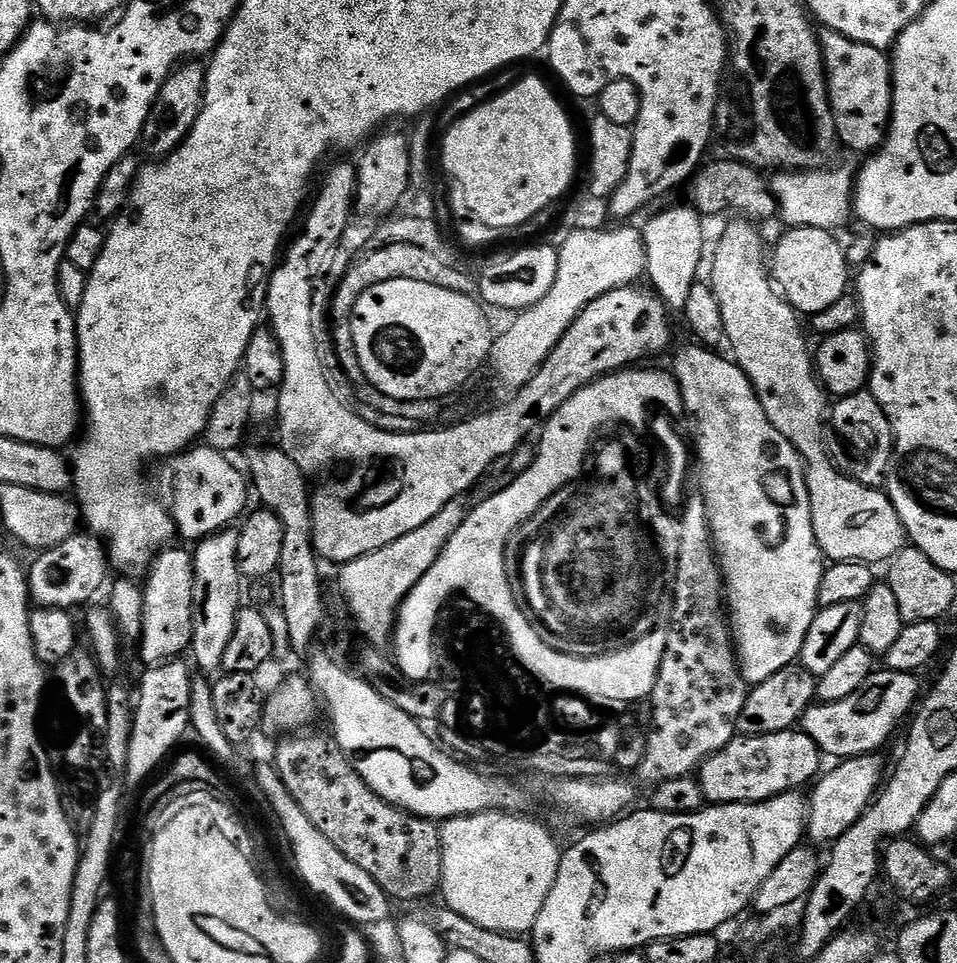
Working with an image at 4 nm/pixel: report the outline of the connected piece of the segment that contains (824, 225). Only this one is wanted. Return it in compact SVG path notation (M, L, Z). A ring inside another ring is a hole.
M828 168L811 170L780 170L771 177L770 187L779 219L785 220L785 225L794 228L817 228L832 232L840 228L854 216L854 181L858 175L857 169L840 168L832 172Z

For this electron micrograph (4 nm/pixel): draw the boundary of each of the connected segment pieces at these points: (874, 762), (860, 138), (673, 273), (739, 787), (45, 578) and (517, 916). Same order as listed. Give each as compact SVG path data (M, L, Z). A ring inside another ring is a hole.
M869 754L841 760L835 765L837 768L830 769L828 773L825 771L815 781L811 789L812 796L810 795L808 800L806 825L807 839L813 845L821 846L820 844L824 843L827 845L829 842L836 841L842 834L846 834L846 830L850 830L850 826L858 822L858 818L866 811L868 805L876 799L878 789L886 776L886 768L884 772L884 764L879 760L880 758L879 755Z
M824 28L819 33L819 38L824 69L828 75L828 97L834 114L839 143L843 147L845 144L852 152L871 154L883 144L888 134L888 122L892 119L892 61L889 53L882 48L854 42L846 38L846 34L838 34L829 28Z
M685 206L685 208L668 208L665 212L660 212L657 216L652 216L648 220L648 225L643 225L642 231L644 233L644 249L646 250L646 280L649 280L653 284L651 287L654 289L655 295L659 296L664 301L665 305L672 310L683 310L686 306L686 298L690 298L690 290L698 283L698 277L696 276L700 272L700 263L705 263L706 252L704 256L704 224L705 221L702 219L699 212L691 206Z
M799 730L761 736L738 734L700 765L698 779L709 805L756 804L783 792L803 789L803 784L811 785L821 771L820 760L822 753L814 738Z
M78 532L66 542L56 547L41 551L36 562L28 568L28 593L33 605L41 608L63 608L70 610L78 604L90 601L100 590L106 580L106 572L110 570L105 543L96 535L88 532Z
M497 810L495 812L479 812L473 816L455 816L452 820L445 820L439 825L440 830L440 841L442 842L442 874L439 885L439 891L444 892L443 903L447 907L453 908L458 914L462 914L462 918L470 918L470 922L474 922L474 926L482 926L482 930L498 930L502 934L510 934L511 936L523 937L525 934L531 933L534 922L538 918L538 914L542 914L542 906L546 906L546 898L550 898L550 890L554 886L554 878L558 878L558 866L560 865L560 857L562 855L561 845L556 845L556 840L539 824L536 820L527 820L524 816L516 816L520 814L513 814L508 810Z

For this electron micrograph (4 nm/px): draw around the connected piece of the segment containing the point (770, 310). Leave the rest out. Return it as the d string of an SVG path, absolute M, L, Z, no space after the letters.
M743 218L733 220L736 221L721 234L720 241L716 244L716 253L714 253L713 256L711 253L710 256L710 264L712 260L712 277L710 277L710 283L712 285L712 293L718 298L718 306L722 306L722 322L724 323L724 335L726 337L727 347L732 347L733 353L731 352L731 355L734 357L736 363L739 364L740 369L748 376L748 380L752 384L752 389L756 391L758 398L762 402L762 410L766 410L766 418L768 421L799 450L800 456L804 460L804 467L808 473L808 493L810 494L810 510L812 511L812 521L814 522L814 534L816 535L818 546L823 550L825 557L832 562L837 560L857 560L863 564L873 566L879 566L880 563L883 565L885 562L891 561L892 557L897 556L900 549L905 547L906 537L902 522L898 518L894 506L888 501L887 495L885 495L881 489L862 486L857 480L851 480L849 476L845 476L844 473L832 463L832 458L829 456L828 449L824 442L824 432L822 431L826 424L826 404L824 408L826 393L816 374L813 353L810 351L810 348L808 352L808 344L804 341L804 332L800 329L801 317L798 315L796 309L793 308L774 287L774 281L770 275L770 260L766 255L766 248L764 252L764 240L760 237L759 230L756 229L759 227L757 227L753 221Z

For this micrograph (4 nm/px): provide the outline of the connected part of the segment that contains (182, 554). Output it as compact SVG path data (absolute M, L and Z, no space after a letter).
M165 547L151 561L146 572L148 581L143 581L142 584L144 613L138 647L141 658L148 666L183 657L189 651L192 642L192 603L194 602L192 552L189 549L172 547Z

